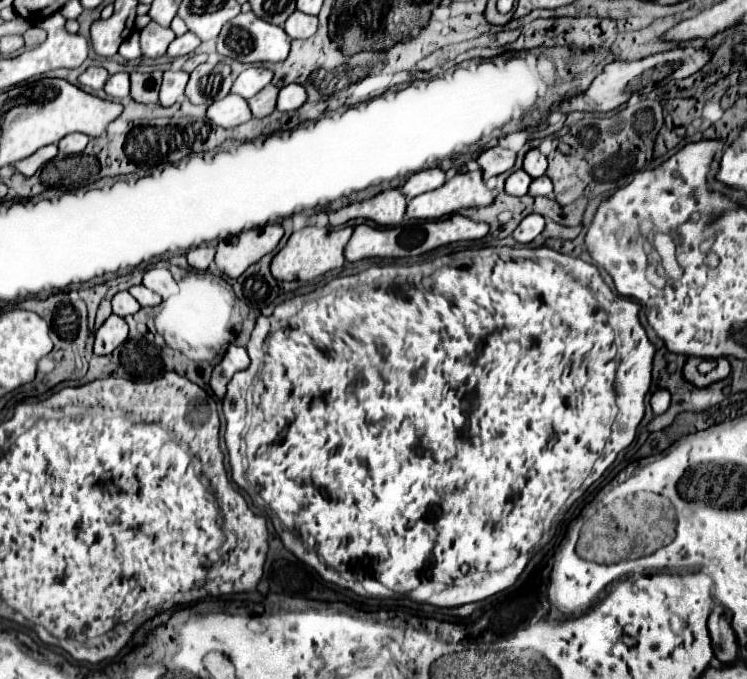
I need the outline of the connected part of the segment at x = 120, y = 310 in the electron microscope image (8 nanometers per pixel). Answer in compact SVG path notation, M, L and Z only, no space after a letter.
M119 291L113 295L111 299L111 307L113 307L113 313L119 315L119 317L127 317L127 315L133 315L137 313L141 307L137 305L137 301L133 301L133 297L127 293L127 291Z

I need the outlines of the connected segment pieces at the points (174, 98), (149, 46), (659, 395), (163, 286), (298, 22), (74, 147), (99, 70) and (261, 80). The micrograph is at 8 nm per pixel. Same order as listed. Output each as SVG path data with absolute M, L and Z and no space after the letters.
M167 69L163 73L163 83L161 83L161 91L159 91L159 103L163 107L171 107L173 103L177 103L183 97L187 79L189 79L189 73L185 73L181 69Z
M151 21L149 25L145 25L139 31L139 41L141 41L141 51L145 57L163 57L169 43L175 39L175 33L171 29L165 29L161 25L157 25L155 21Z
M659 389L657 393L653 393L653 397L651 397L651 409L653 409L653 413L655 415L661 415L661 413L665 413L667 411L667 407L669 407L669 391L665 391L665 389Z
M149 269L143 275L143 285L159 295L163 295L165 299L173 295L173 291L177 291L177 283L173 281L171 273L167 269Z
M295 11L285 21L283 29L287 31L287 35L291 39L307 39L317 31L317 17L301 13L301 11Z
M71 133L71 135L65 135L65 137L57 143L59 156L65 157L83 153L83 149L87 147L87 143L89 143L89 137L83 135L83 133Z
M87 67L79 75L79 83L87 85L91 89L103 89L103 85L105 85L107 79L109 79L109 73L103 67Z
M251 67L251 69L245 69L235 81L233 81L233 87L231 87L231 93L237 93L245 99L251 99L255 93L259 93L263 87L267 87L271 83L271 77L273 73L265 67Z

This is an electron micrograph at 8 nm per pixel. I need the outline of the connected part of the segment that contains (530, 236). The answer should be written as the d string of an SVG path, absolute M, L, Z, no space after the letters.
M533 215L533 217L525 217L523 221L521 221L521 225L513 231L513 237L519 241L519 243L531 243L541 231L545 229L545 219L543 217L537 217L537 215Z

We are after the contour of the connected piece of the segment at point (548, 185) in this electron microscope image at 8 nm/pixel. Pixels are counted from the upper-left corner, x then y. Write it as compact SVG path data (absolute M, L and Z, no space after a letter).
M547 175L539 177L539 179L533 179L533 183L529 185L529 195L537 197L537 195L551 195L553 193L553 183Z

